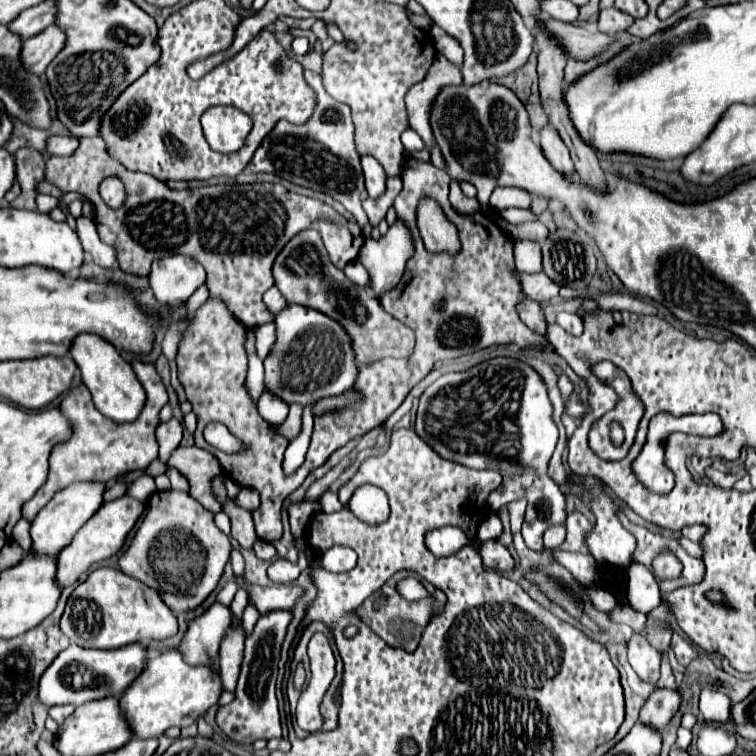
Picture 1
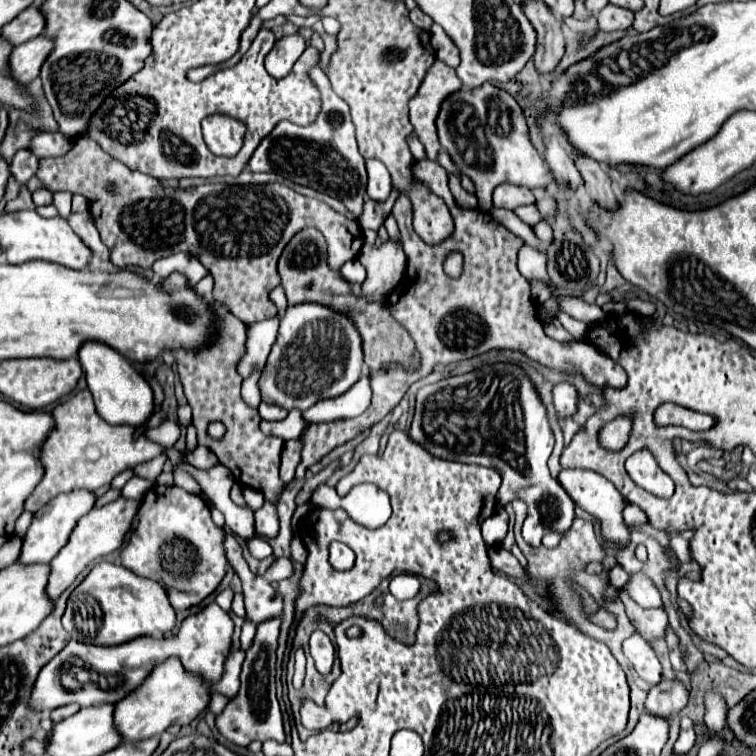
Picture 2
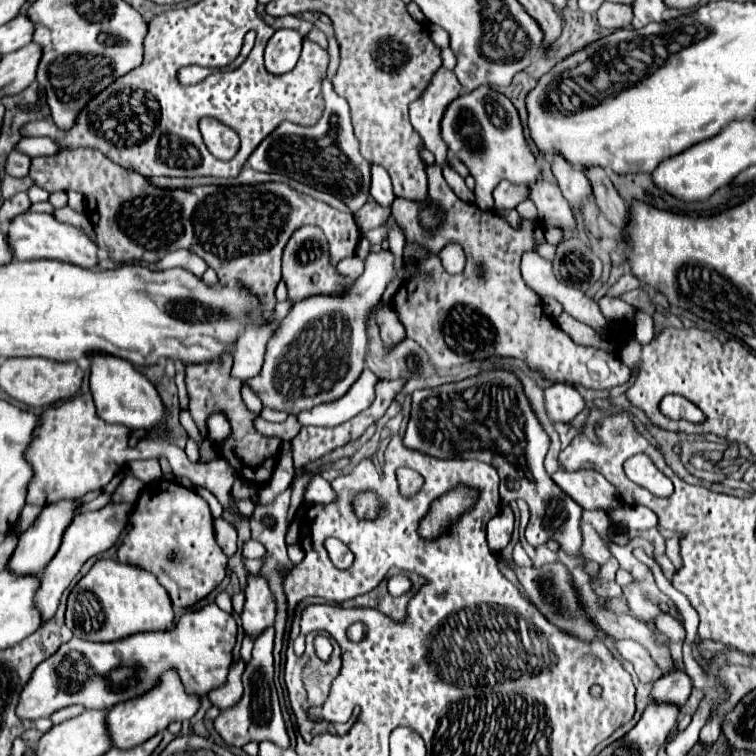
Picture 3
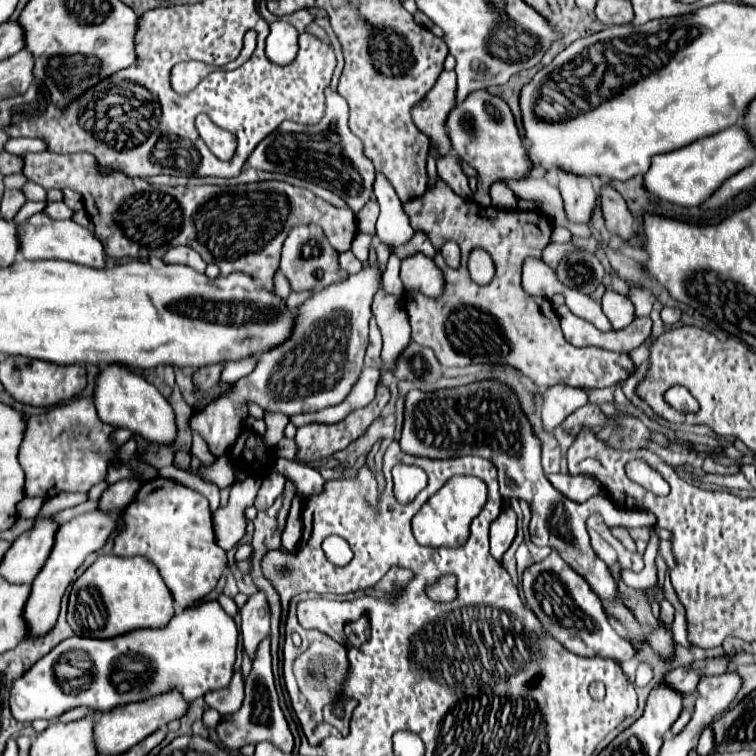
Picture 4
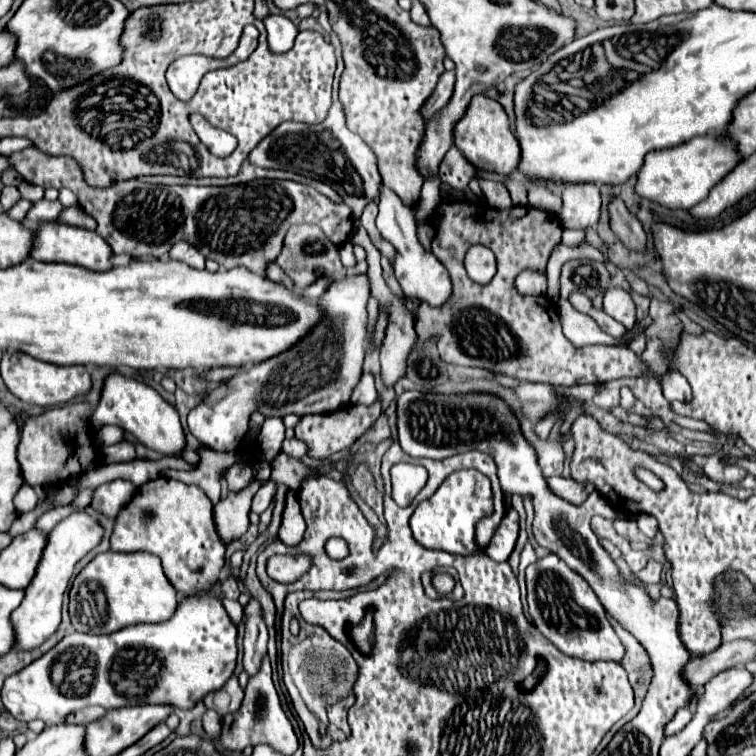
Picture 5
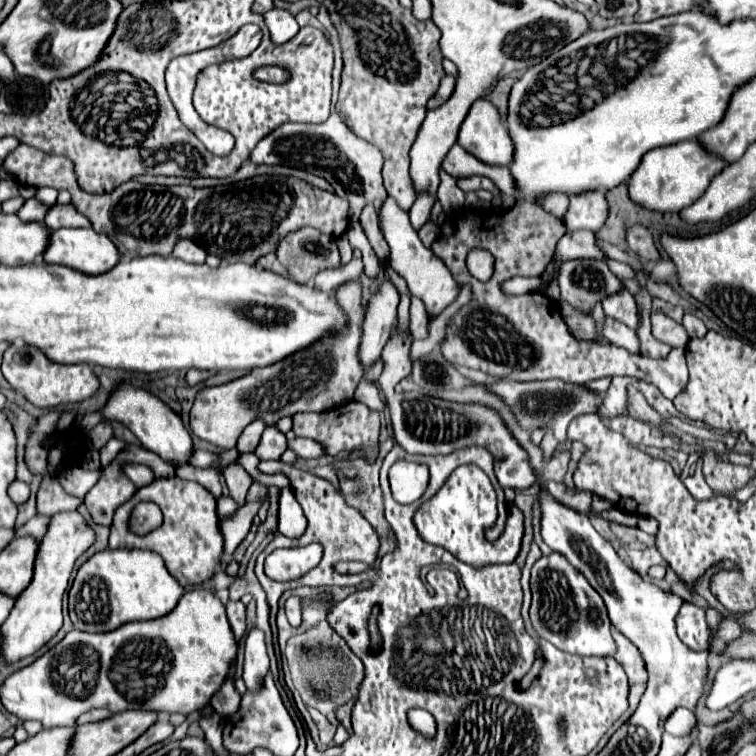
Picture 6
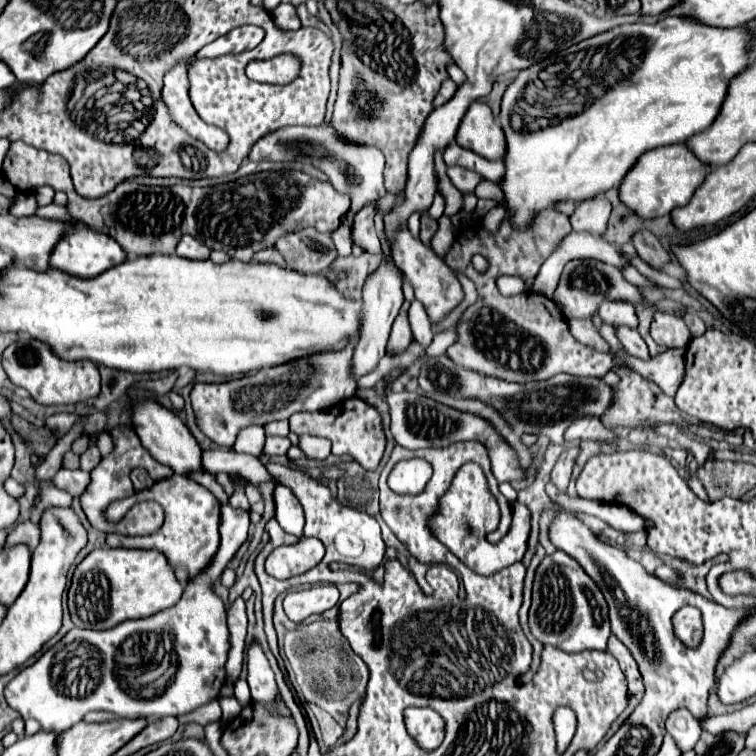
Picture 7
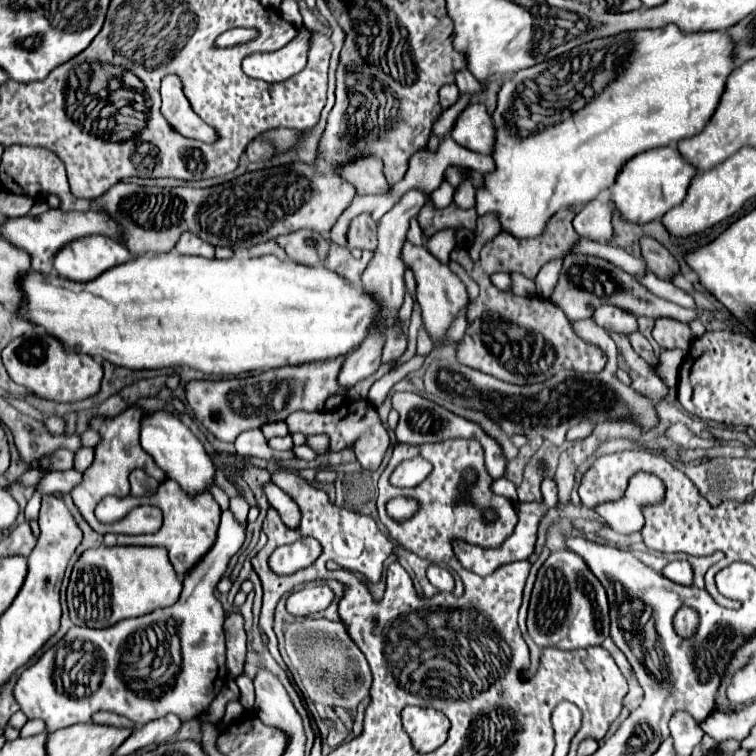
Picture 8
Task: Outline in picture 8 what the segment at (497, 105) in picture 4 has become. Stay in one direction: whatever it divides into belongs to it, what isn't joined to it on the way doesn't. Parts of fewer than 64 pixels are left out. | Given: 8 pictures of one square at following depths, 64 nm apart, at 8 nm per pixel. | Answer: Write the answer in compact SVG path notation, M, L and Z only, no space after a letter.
M470 104L466 106L450 136L464 148L480 154L490 154L494 146L494 124L486 112L484 104Z

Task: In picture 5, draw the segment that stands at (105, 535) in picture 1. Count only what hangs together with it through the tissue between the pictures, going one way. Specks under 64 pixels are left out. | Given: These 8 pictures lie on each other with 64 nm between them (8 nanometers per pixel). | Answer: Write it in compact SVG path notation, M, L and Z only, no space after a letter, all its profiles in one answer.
M72 512L68 518L60 520L54 530L48 534L46 548L42 552L42 560L38 562L36 576L32 578L30 586L24 590L24 600L18 610L12 612L12 624L14 624L14 648L30 650L38 648L46 638L50 638L60 624L60 606L62 606L62 594L66 592L66 586L74 574L74 564L82 560L98 542L102 540L102 526L90 518L84 512Z

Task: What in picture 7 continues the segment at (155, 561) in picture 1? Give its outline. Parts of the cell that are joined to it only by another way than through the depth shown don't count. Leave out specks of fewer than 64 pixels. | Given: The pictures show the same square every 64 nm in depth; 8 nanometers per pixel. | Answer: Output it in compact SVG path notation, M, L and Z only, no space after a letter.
M178 474L156 482L150 490L144 492L136 492L130 498L122 498L122 500L114 500L114 504L110 504L104 512L106 520L110 522L120 522L124 518L124 514L134 506L134 502L144 502L144 500L154 500L164 508L164 526L150 534L150 536L120 536L120 534L108 534L106 536L106 544L116 548L116 546L124 546L124 548L156 548L160 550L170 566L176 570L178 580L184 584L186 580L190 580L192 576L196 576L198 572L202 572L210 558L214 556L214 552L218 550L218 526L220 526L220 508L222 504L214 498L214 494L210 490L206 490L204 486L196 484L194 480L182 478Z

